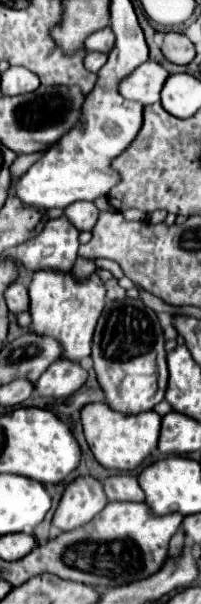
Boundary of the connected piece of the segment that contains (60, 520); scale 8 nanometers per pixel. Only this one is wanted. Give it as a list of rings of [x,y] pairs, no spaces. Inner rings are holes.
[[[80,476],[66,486],[52,524],[64,532],[84,526],[84,522],[90,522],[106,502],[106,494],[98,480],[92,476]]]

